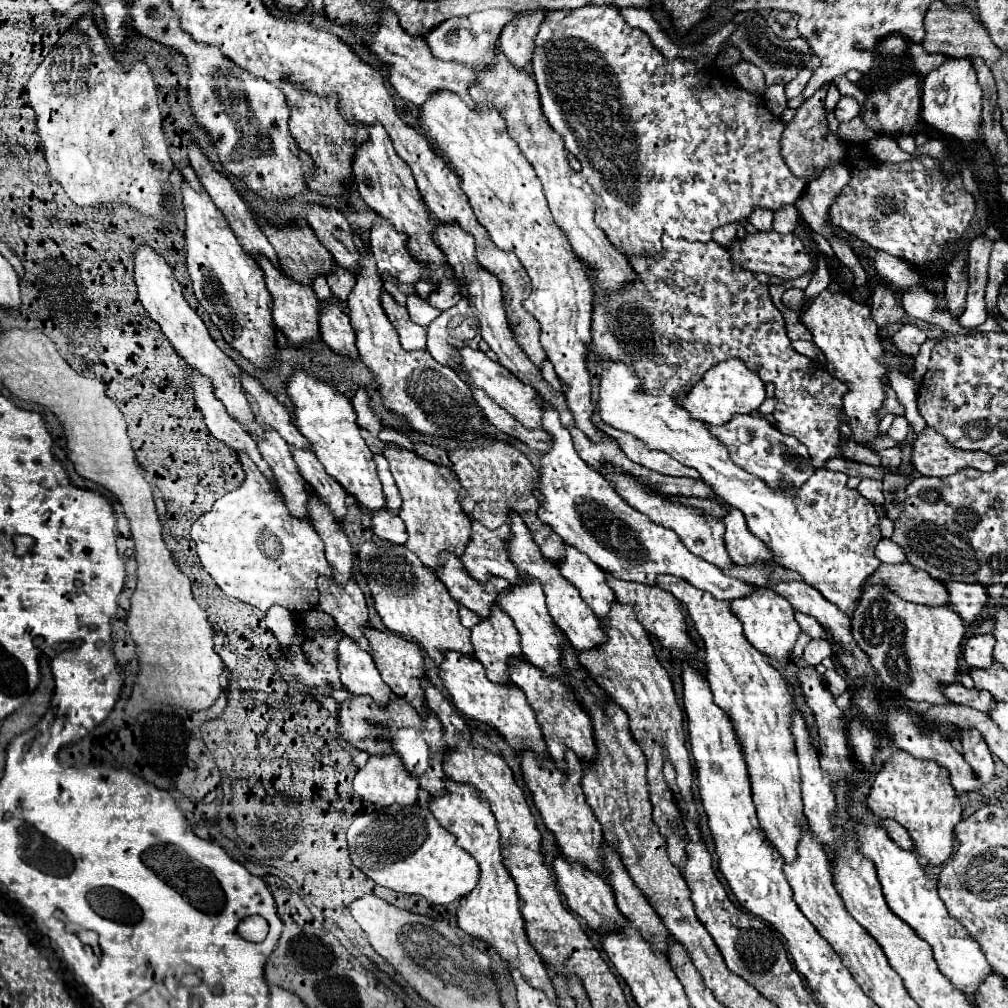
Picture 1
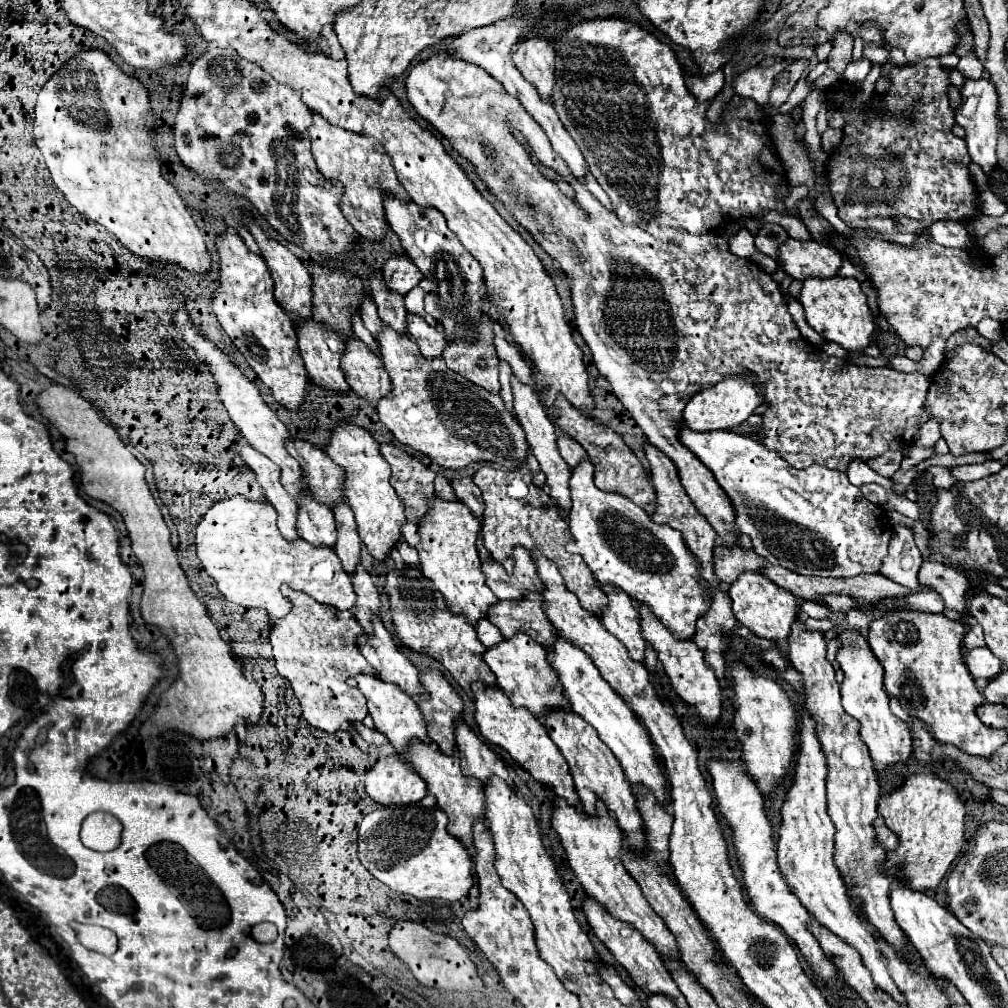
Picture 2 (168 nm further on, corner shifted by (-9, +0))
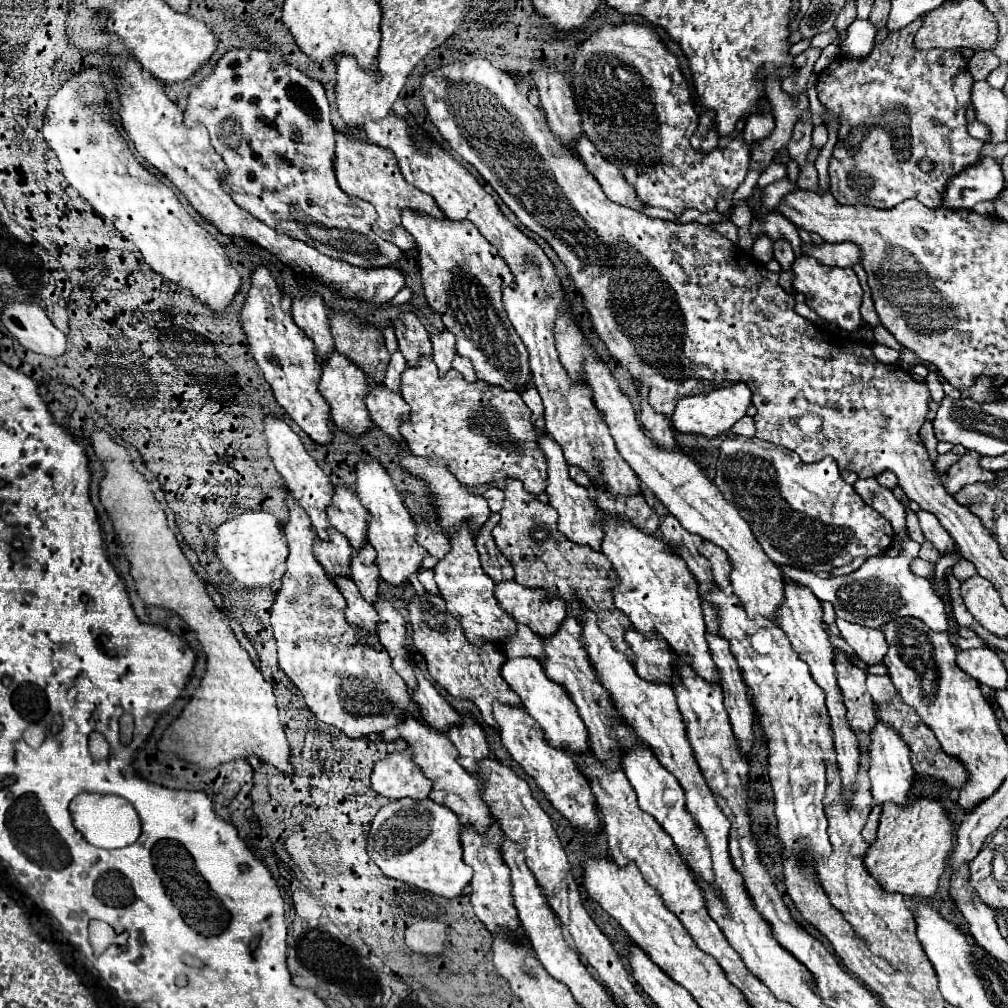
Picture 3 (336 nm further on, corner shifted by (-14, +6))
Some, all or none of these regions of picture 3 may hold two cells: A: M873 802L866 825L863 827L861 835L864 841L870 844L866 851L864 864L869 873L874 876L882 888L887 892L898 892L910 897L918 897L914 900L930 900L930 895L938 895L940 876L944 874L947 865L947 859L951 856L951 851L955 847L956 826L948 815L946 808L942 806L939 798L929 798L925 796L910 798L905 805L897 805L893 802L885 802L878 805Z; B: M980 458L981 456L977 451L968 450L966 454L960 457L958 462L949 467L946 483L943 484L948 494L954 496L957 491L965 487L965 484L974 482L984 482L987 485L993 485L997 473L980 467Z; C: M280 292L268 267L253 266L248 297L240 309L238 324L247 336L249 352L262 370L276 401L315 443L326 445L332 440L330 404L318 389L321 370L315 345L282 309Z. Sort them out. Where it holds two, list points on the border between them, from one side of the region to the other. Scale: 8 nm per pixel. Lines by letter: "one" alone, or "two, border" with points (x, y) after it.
A: two, border (882, 807), (876, 837), (870, 844)
B: one
C: one

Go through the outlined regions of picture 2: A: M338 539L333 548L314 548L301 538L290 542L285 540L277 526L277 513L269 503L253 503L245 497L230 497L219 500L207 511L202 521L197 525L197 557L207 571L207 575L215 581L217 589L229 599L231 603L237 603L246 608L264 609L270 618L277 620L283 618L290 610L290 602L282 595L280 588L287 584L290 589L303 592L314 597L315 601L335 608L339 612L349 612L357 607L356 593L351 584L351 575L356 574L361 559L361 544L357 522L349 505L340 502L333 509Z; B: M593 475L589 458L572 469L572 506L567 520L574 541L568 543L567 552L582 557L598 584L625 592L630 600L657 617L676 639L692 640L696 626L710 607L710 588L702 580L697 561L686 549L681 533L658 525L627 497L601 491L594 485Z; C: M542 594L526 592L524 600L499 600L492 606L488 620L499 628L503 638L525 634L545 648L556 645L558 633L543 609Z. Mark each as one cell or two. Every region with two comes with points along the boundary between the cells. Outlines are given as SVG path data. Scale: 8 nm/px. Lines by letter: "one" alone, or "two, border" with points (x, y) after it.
A: two, border (334, 550), (341, 566), (350, 575)
B: one
C: one

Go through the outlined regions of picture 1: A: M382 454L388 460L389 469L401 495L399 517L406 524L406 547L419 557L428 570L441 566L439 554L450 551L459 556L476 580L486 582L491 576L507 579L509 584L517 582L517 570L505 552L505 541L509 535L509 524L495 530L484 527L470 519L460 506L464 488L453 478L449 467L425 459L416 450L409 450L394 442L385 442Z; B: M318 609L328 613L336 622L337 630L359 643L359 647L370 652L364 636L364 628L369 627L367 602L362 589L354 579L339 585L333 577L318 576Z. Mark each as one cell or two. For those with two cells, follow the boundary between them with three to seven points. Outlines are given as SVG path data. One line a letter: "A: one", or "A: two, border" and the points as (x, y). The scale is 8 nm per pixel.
A: two, border (471, 519), (470, 534), (459, 556)
B: one

